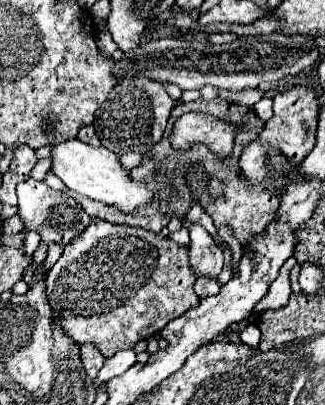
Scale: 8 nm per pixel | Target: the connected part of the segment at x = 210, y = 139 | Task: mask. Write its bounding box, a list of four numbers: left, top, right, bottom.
[170,112,234,160]

